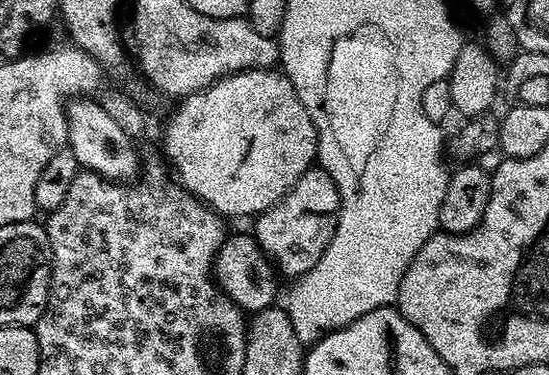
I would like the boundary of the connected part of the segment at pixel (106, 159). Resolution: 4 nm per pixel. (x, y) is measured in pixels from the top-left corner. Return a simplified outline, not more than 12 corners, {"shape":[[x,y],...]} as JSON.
{"shape":[[71,98],[66,147],[80,169],[134,181],[133,140],[91,98]]}

